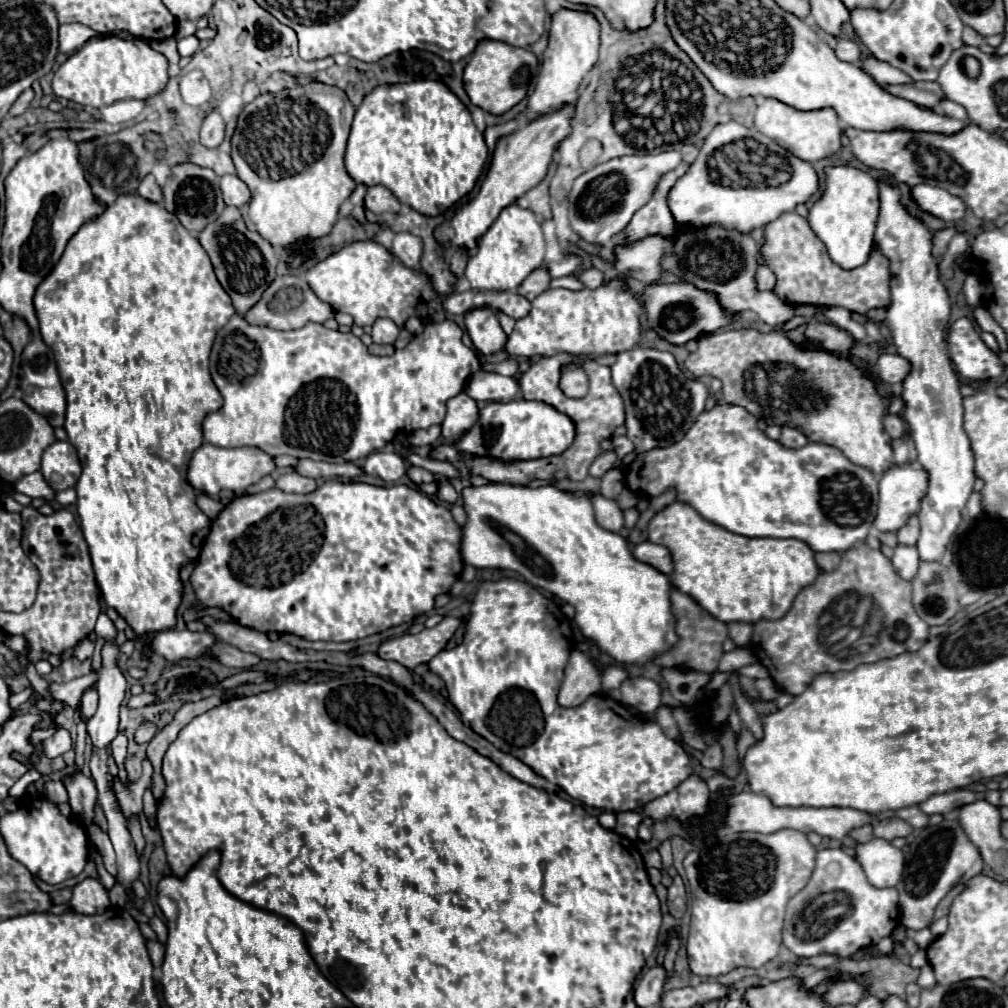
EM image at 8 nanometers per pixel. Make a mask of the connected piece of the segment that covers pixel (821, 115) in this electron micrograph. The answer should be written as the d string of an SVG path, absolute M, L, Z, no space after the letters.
M764 98L760 106L756 108L754 114L754 128L768 138L772 138L776 144L782 148L790 150L794 156L806 160L806 162L816 162L822 158L832 156L842 148L840 144L840 122L838 116L832 108L820 108L820 110L810 110L810 112L798 112L796 108L790 108L788 104L782 104L780 100L774 98Z

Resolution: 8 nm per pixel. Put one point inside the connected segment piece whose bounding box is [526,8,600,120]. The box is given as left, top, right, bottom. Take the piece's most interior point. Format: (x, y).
(572, 50)

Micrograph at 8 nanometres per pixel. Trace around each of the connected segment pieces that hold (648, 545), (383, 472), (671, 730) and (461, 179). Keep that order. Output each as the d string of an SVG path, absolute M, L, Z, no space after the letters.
M642 542L642 544L636 544L632 552L634 552L636 560L654 566L662 574L668 576L672 572L672 556L666 546L660 546L654 542Z
M374 452L366 458L364 470L372 476L380 476L386 482L396 482L406 474L406 464L396 452Z
M662 706L658 712L656 712L656 722L662 726L662 730L666 732L666 736L670 736L672 740L676 740L678 738L678 726L676 726L676 722L674 722L674 718L672 718L672 710L670 708L666 708L666 706Z
M414 80L408 84L378 86L364 96L354 114L344 162L346 172L354 182L364 186L384 184L402 204L412 206L424 216L438 216L474 188L486 158L488 148L484 136L474 126L468 108L458 100L458 96L450 92L444 82Z

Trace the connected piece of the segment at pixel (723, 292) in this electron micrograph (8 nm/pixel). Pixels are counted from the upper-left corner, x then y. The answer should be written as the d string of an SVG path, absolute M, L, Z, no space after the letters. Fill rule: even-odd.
M706 226L700 230L686 230L678 234L678 244L664 258L664 272L672 272L694 286L716 292L720 304L726 312L752 310L772 328L782 326L794 318L794 308L784 304L774 292L758 292L754 284L754 272L760 264L760 246L750 238L750 234L740 234L734 230L724 230L720 226Z

